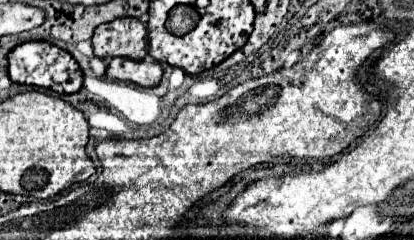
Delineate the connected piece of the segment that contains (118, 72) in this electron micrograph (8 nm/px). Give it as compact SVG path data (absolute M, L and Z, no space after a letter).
M113 58L107 76L113 80L125 80L139 84L143 88L153 88L161 82L163 66L157 60L145 58L145 60L131 60L131 58Z

